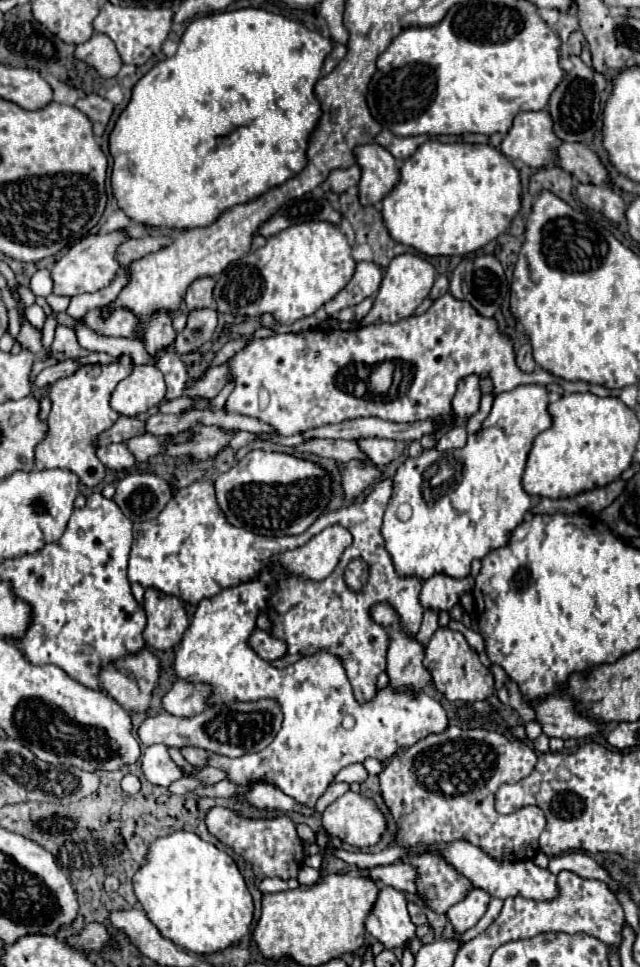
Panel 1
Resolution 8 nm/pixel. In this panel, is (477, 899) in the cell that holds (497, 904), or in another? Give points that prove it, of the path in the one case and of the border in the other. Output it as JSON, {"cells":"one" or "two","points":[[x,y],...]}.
{"cells":"two","points":[[459,935],[464,934],[466,931],[474,927],[477,924],[477,922],[484,916],[488,908],[488,905],[491,901],[491,897]]}

